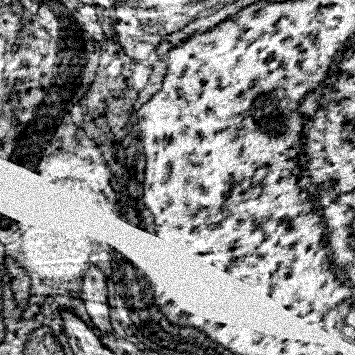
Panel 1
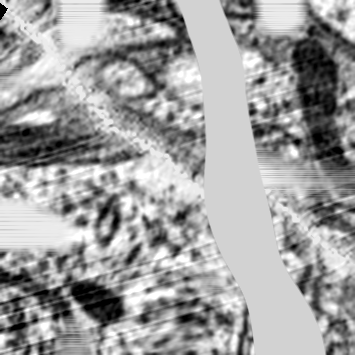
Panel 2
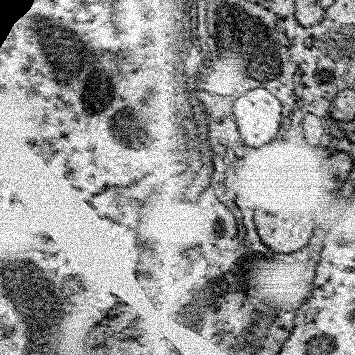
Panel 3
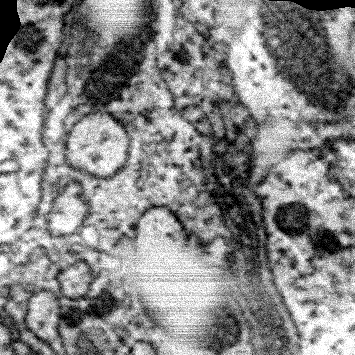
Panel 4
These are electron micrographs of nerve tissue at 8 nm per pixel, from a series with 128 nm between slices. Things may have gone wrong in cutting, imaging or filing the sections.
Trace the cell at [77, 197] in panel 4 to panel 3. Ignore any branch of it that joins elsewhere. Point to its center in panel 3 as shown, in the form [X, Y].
[334, 170]

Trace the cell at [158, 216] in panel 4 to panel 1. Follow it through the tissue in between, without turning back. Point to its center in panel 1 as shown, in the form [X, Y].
[96, 301]

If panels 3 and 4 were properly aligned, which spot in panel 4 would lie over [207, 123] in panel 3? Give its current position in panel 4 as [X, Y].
[198, 210]

